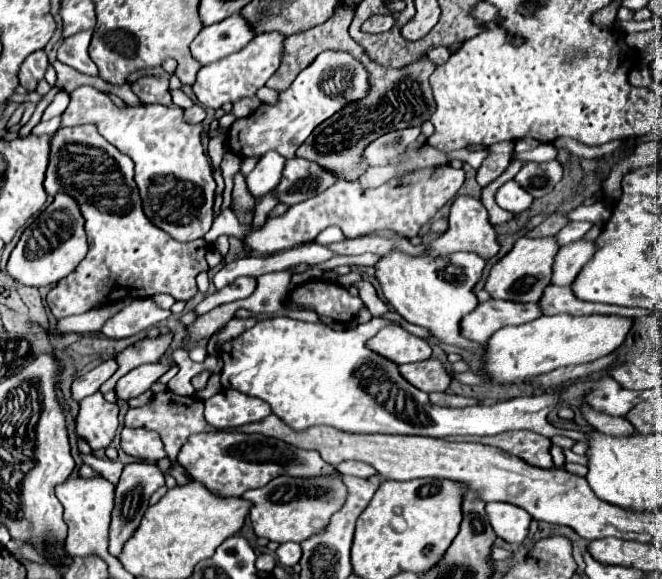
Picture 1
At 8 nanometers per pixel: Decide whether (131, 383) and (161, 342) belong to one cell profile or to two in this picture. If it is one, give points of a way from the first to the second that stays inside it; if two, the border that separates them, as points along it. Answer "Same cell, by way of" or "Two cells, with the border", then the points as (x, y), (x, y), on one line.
Two cells, with the border (113, 390), (118, 380), (128, 374), (130, 370), (134, 370), (138, 366), (153, 364), (155, 361), (160, 360), (163, 355), (166, 355)

